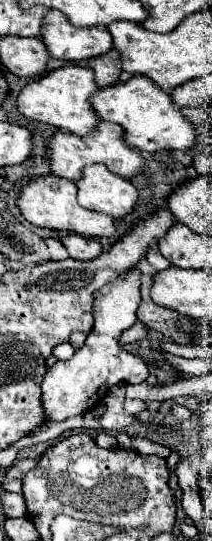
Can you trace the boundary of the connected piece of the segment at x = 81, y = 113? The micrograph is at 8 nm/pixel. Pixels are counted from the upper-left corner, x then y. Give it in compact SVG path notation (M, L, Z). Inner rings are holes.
M65 65L57 71L47 73L41 79L29 83L27 87L23 87L23 91L19 93L19 99L17 99L17 107L29 119L49 123L53 127L59 127L63 131L71 131L75 135L87 135L87 133L93 133L95 123L101 121L89 101L89 97L97 89L99 87L95 83L95 73L89 67Z

